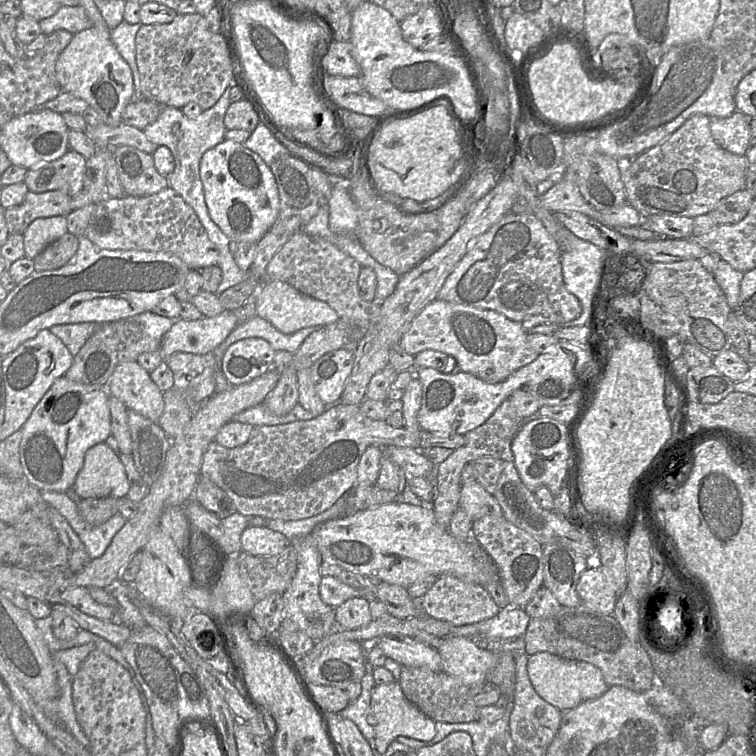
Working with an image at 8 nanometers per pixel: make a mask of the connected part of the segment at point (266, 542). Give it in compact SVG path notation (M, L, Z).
M248 525L241 535L241 550L253 556L272 556L281 552L289 540L266 526Z

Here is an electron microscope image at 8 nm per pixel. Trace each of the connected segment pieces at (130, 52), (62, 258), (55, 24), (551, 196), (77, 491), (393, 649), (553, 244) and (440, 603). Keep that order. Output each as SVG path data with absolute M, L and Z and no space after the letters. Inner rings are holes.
M123 20L110 31L111 41L131 69L134 85L134 99L143 98L140 95L140 75L136 64L135 49L136 33L142 25L141 22L130 24Z
M65 233L33 259L35 270L46 271L62 267L75 255L78 247L78 238L74 234Z
M61 5L53 16L40 20L39 25L41 32L49 35L60 29L76 34L93 24L83 7Z
M565 172L563 179L540 195L541 203L552 212L577 211L600 221L600 211L582 196L575 180L575 173Z
M103 442L86 452L83 467L70 492L77 499L123 498L129 489L130 482L119 453Z
M387 635L376 640L387 658L409 667L424 667L434 672L443 671L443 662L437 649L407 636Z
M510 212L481 235L457 264L440 289L437 299L495 310L519 322L527 331L541 324L561 324L578 318L582 312L579 299L565 287L561 249L557 240L531 212Z
M445 574L438 576L430 590L420 599L420 611L436 620L463 626L492 618L500 609L482 586Z

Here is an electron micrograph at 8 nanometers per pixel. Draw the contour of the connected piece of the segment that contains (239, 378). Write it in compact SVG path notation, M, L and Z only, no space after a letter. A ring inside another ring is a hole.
M251 337L231 344L224 353L222 370L231 385L247 383L273 366L275 350L264 339Z

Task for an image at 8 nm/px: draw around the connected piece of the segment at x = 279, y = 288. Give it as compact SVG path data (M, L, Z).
M264 279L260 285L256 297L256 315L283 333L293 333L310 326L322 327L339 320L338 314L329 304L301 293L285 282Z

